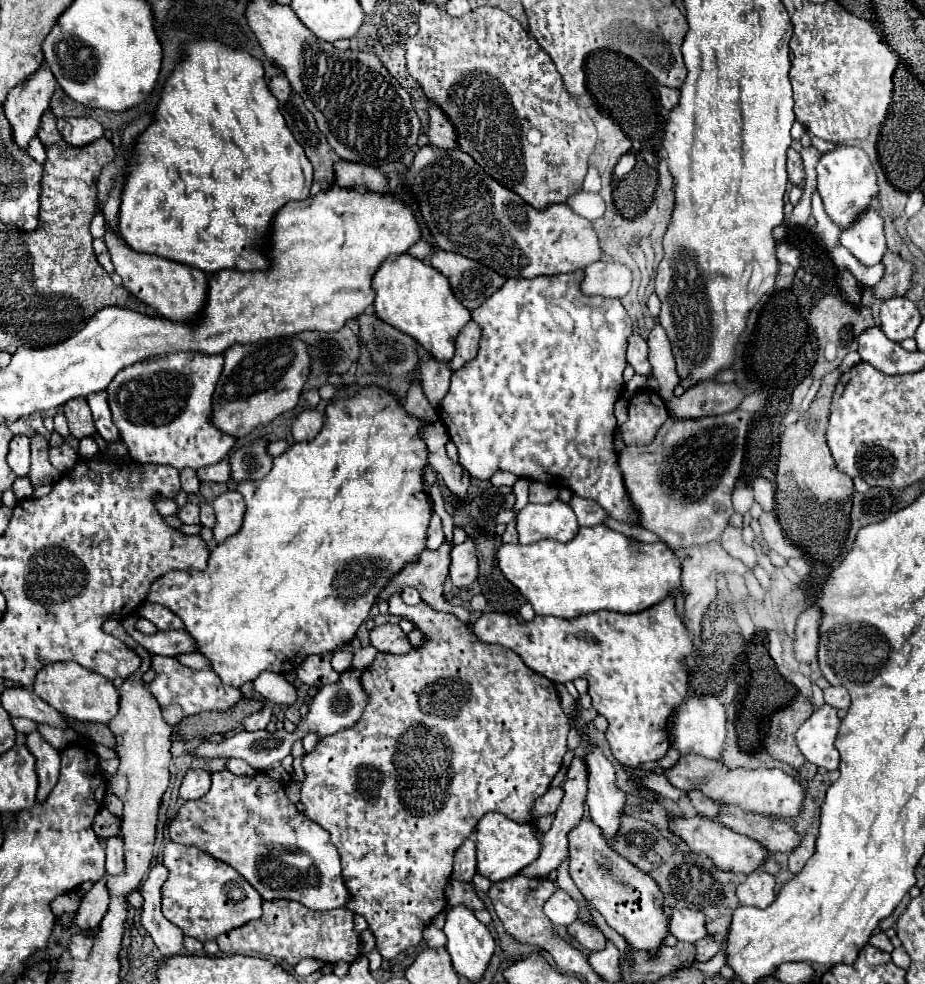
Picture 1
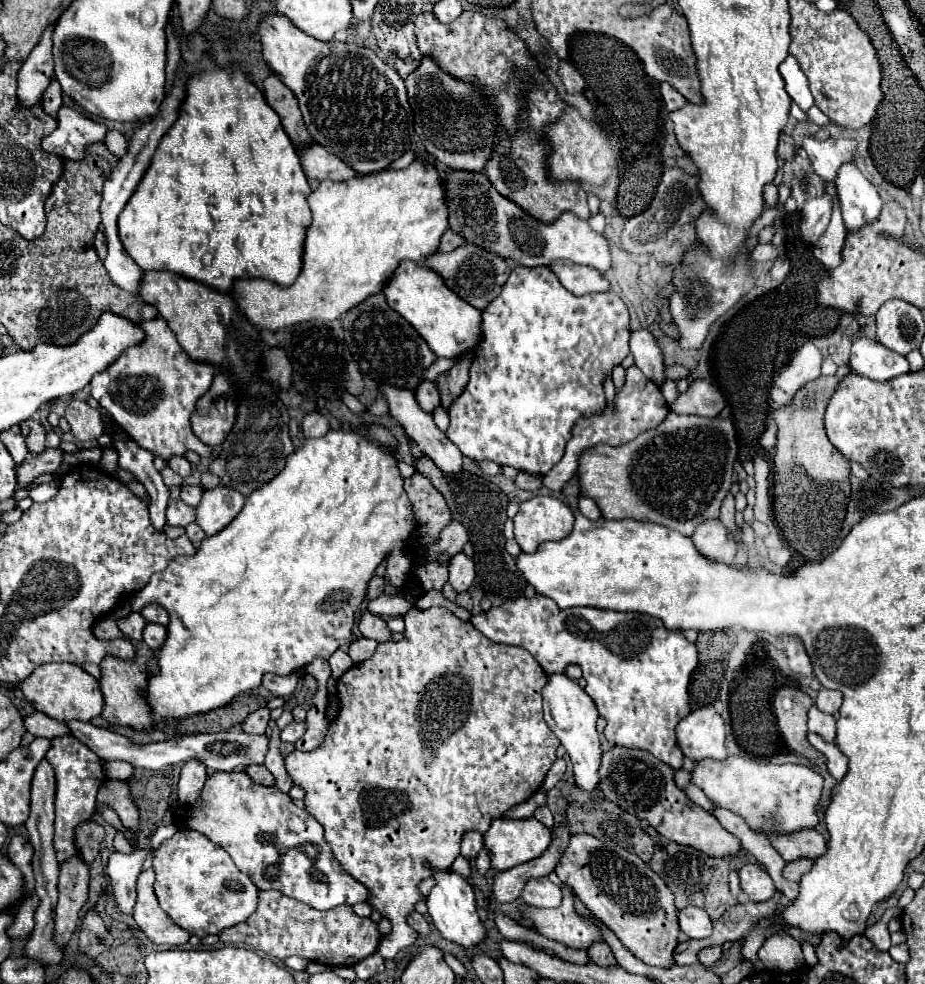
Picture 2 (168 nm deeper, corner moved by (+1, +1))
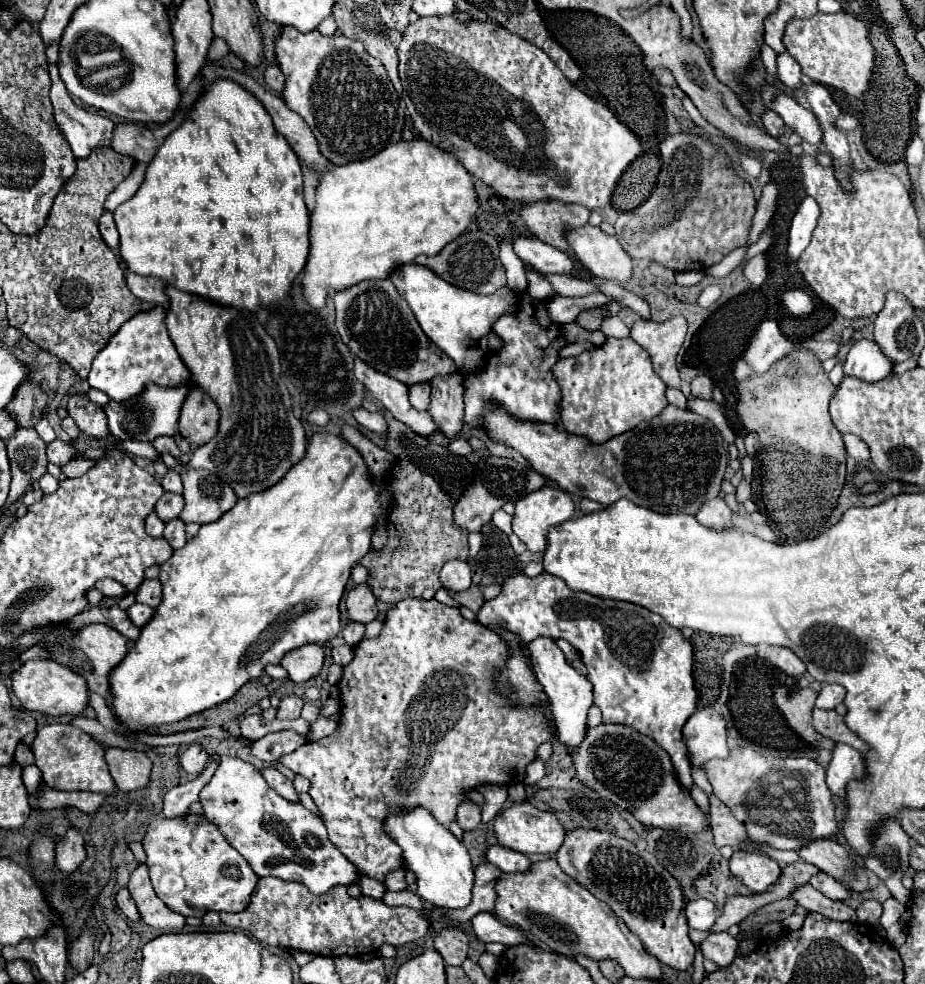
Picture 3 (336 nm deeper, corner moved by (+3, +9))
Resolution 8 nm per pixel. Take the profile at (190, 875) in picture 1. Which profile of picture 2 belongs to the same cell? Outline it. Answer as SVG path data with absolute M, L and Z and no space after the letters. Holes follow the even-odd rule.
M189 829L177 831L171 839L163 841L153 857L153 869L157 873L155 879L155 895L159 899L161 909L185 931L197 935L199 939L207 935L219 935L223 929L233 927L245 921L257 909L257 893L259 889L253 887L251 879L237 869L231 857L223 851L223 847L209 841L205 835Z

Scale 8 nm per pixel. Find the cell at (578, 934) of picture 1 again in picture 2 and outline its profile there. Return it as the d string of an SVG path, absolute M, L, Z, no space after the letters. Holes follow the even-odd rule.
M595 941L595 943L589 947L589 959L595 961L597 965L601 965L601 967L615 965L615 959L613 959L613 953L611 953L609 945L603 943L603 941Z

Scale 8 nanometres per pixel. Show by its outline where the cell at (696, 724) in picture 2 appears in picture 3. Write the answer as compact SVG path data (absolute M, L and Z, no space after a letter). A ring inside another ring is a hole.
M711 707L697 709L683 727L683 737L689 747L693 767L703 767L713 757L727 757L727 727L725 719Z

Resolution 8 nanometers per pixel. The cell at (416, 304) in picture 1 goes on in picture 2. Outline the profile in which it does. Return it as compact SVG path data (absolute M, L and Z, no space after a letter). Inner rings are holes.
M405 259L401 261L393 277L387 281L383 295L393 311L397 311L405 321L413 323L415 331L427 341L427 345L437 357L453 359L479 343L481 311L477 311L475 307L459 299L453 291L449 291L435 271L429 271L427 267Z

